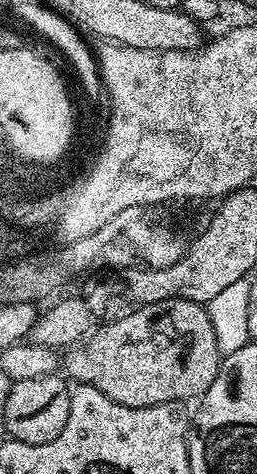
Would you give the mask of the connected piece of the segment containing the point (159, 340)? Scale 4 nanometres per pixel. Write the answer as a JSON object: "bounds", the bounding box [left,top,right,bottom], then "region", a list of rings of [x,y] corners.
{"bounds":[62,299,208,408],"region":[[[172,299],[161,301],[161,307],[156,303],[138,306],[128,316],[99,325],[83,342],[70,346],[62,358],[65,375],[75,383],[95,386],[114,402],[133,408],[197,399],[206,392],[208,385],[194,384],[194,388],[190,388],[190,384],[186,384],[186,388],[182,388],[182,380],[178,380],[178,376],[182,376],[182,364],[186,364],[186,360],[182,360],[182,352],[186,352],[186,348],[174,348],[174,344],[178,344],[178,336],[186,332],[186,312],[200,312],[204,308],[188,300],[174,304]]]}

